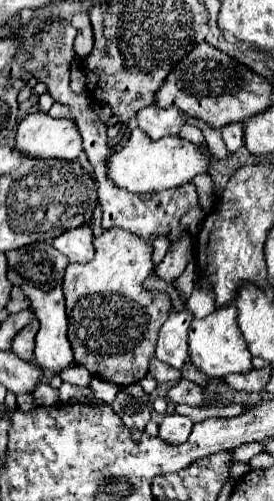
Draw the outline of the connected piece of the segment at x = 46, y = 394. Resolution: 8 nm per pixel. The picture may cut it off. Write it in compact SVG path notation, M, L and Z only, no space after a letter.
M38 383L32 391L32 397L40 403L40 405L56 405L58 403L58 389L52 389L50 385L42 385Z

